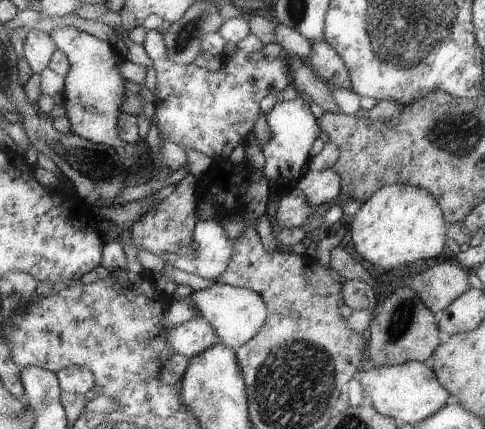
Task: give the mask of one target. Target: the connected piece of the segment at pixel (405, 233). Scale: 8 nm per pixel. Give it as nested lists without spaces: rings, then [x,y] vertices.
[[[411,184],[384,186],[354,216],[350,233],[355,250],[380,272],[398,274],[418,261],[438,259],[446,249],[448,222],[443,207],[426,189]]]

